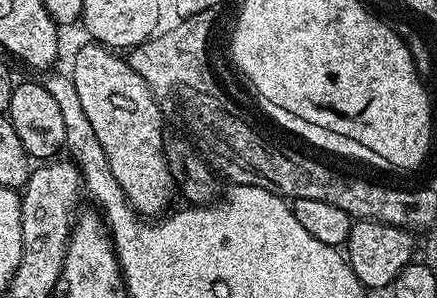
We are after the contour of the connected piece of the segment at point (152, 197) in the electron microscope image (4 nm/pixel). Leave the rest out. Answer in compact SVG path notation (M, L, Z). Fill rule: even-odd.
M86 41L86 44L75 53L74 68L69 68L68 74L72 82L76 85L76 94L80 97L80 105L84 108L84 114L88 116L88 122L92 124L92 130L96 132L96 137L100 141L100 146L104 149L104 157L108 161L108 169L112 169L112 177L116 177L116 181L120 181L120 189L126 195L127 201L134 206L135 211L137 211L139 215L143 217L158 217L167 210L165 207L173 201L174 195L176 199L176 175L170 172L170 163L166 160L166 139L162 136L162 115L158 112L160 103L159 100L154 98L154 94L150 92L150 86L142 80L140 73L136 73L132 70L129 62L127 62L123 56L121 59L118 55L121 54L115 53L109 47L102 46L101 43Z

